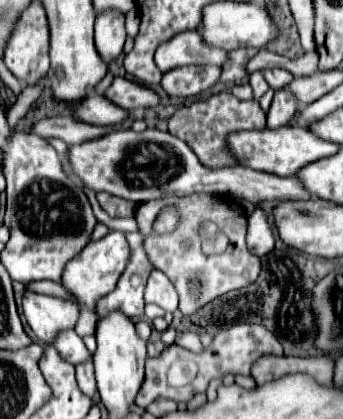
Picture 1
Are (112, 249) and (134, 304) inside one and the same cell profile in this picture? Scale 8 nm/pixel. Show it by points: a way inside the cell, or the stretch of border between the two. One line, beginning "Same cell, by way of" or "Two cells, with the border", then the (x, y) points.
Two cells, with the border (99, 318), (97, 304), (100, 302), (100, 299), (114, 291), (131, 257), (131, 249), (125, 234)

